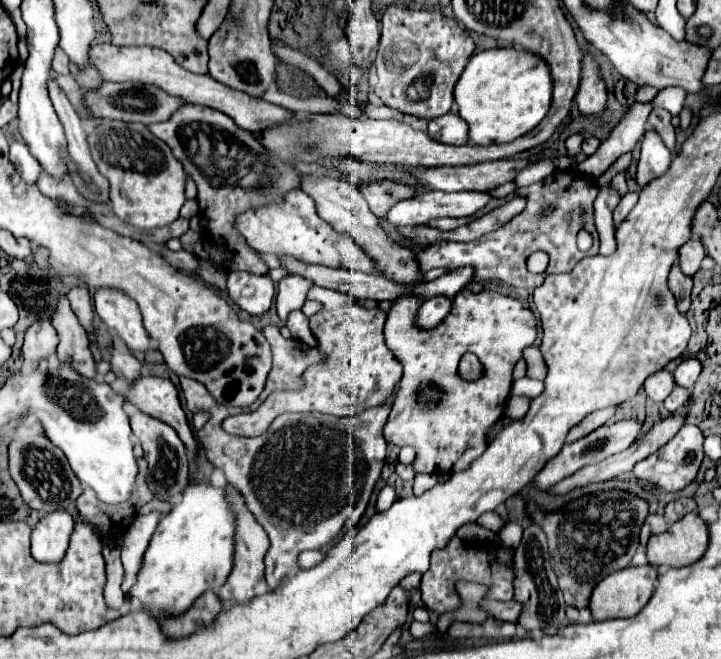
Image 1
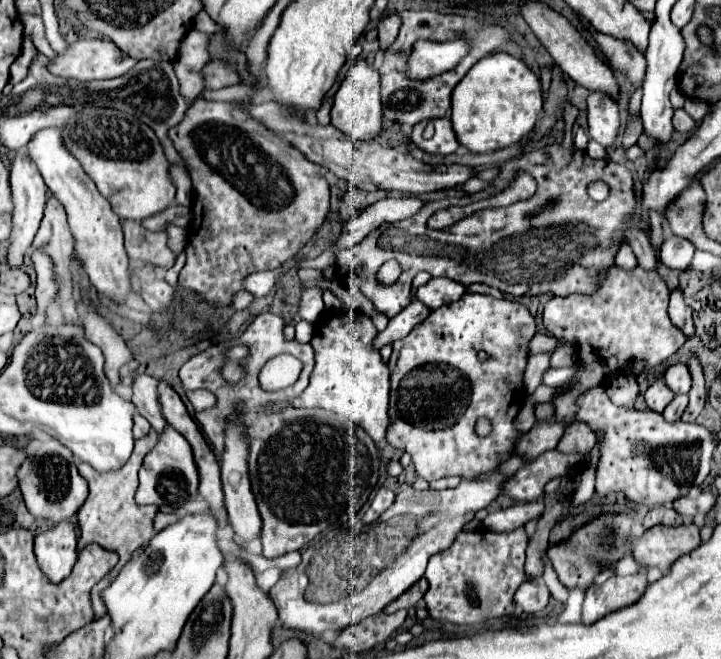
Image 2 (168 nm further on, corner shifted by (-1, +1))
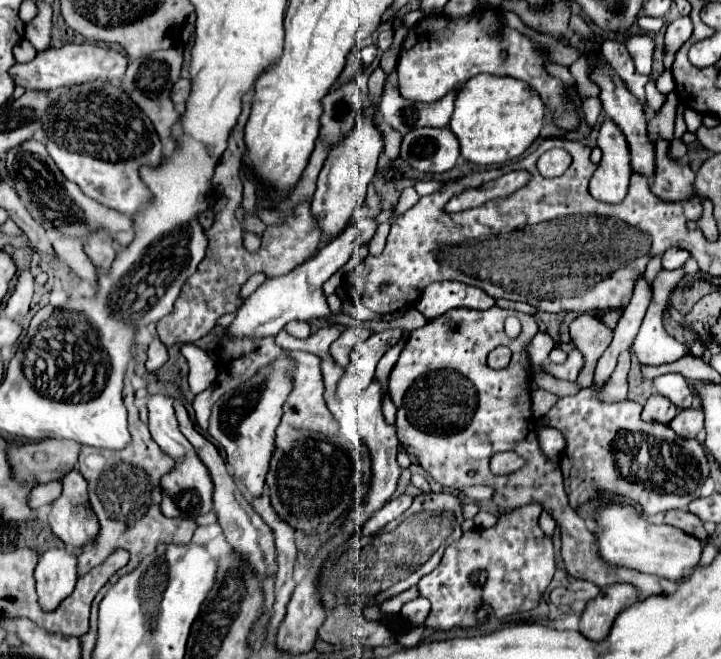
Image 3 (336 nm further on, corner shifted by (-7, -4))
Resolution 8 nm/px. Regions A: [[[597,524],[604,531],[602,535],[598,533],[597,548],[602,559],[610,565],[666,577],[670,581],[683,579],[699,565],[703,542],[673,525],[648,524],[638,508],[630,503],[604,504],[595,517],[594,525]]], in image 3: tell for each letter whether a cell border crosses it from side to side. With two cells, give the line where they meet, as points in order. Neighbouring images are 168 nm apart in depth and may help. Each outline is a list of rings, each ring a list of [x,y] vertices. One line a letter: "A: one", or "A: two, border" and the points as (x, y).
A: one

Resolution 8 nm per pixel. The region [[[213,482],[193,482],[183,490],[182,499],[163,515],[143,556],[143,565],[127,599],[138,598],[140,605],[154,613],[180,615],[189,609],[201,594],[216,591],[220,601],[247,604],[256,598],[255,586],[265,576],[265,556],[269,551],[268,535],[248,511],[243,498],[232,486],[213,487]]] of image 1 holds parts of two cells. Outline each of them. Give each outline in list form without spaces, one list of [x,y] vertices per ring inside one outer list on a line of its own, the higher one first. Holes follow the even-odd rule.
[[[193,482],[189,484],[189,486],[183,490],[182,499],[172,506],[172,509],[167,513],[167,515],[163,515],[162,519],[160,519],[159,524],[157,524],[155,534],[153,538],[151,538],[151,542],[149,543],[149,548],[147,548],[147,552],[143,556],[143,565],[139,574],[137,575],[137,583],[133,585],[129,594],[126,595],[127,599],[138,598],[140,600],[140,605],[144,607],[150,608],[154,613],[160,612],[168,612],[171,615],[180,615],[183,611],[189,609],[189,606],[192,605],[201,594],[205,593],[208,590],[217,591],[218,588],[223,587],[229,578],[229,574],[231,574],[232,567],[234,566],[234,560],[236,557],[236,544],[235,544],[235,535],[237,532],[237,513],[232,508],[232,504],[230,503],[228,486],[222,484],[223,487],[213,487],[213,482]]]
[[[228,486],[228,491],[232,508],[237,513],[236,557],[227,582],[223,587],[218,588],[216,595],[220,601],[236,601],[238,604],[247,604],[256,598],[255,586],[265,576],[265,556],[269,551],[270,543],[267,533],[248,511],[241,495],[232,486]]]

